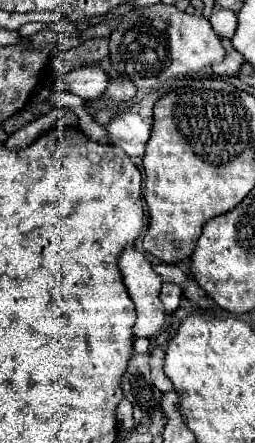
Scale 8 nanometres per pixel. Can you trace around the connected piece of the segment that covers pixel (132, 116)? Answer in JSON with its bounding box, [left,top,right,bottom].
[106,111,150,159]

